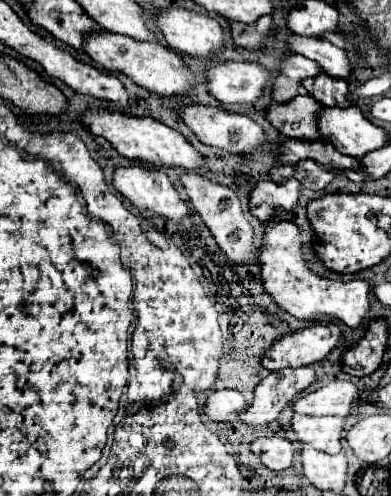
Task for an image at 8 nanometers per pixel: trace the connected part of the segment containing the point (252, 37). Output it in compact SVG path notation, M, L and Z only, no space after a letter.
M264 16L252 24L230 22L232 40L236 46L242 46L246 50L256 50L256 48L260 48L262 40L270 32L270 24L272 24L272 16Z

